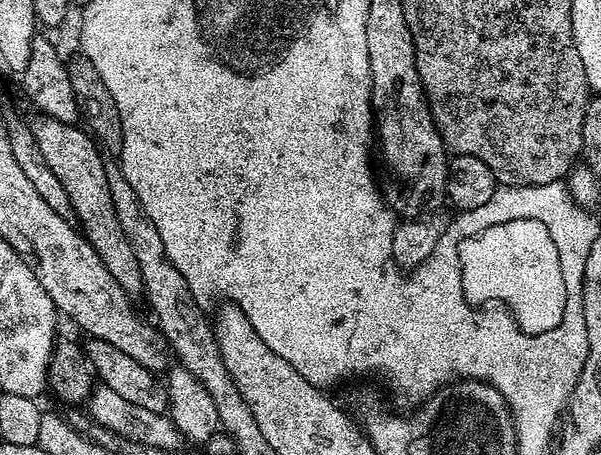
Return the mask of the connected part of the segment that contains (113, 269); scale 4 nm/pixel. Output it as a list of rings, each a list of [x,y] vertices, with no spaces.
[[[45,115],[35,118],[35,121],[29,122],[30,130],[36,143],[40,143],[40,155],[44,155],[48,167],[52,167],[52,175],[56,175],[64,191],[68,191],[68,199],[74,208],[74,217],[82,236],[96,251],[96,255],[100,255],[104,267],[108,267],[108,275],[112,275],[112,279],[120,283],[124,292],[131,295],[141,294],[143,288],[140,263],[136,263],[136,254],[132,252],[116,217],[112,205],[112,191],[108,191],[107,162],[102,161],[103,154],[99,146],[89,132],[77,124],[53,121]]]

